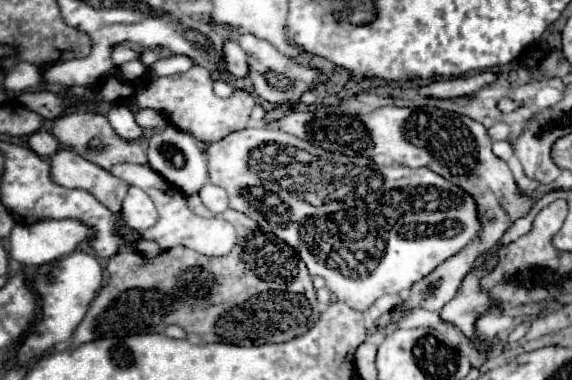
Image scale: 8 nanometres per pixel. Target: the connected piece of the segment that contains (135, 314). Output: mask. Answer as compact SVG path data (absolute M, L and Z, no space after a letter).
M228 210L228 214L232 214L232 222L236 224L238 228L238 244L234 246L234 250L226 256L218 256L218 258L208 258L208 256L202 256L194 250L188 250L188 248L170 248L166 252L162 252L160 256L156 258L144 258L136 252L132 252L132 248L122 248L116 256L110 258L108 262L108 274L110 274L110 280L108 284L100 290L100 294L92 300L84 320L78 324L78 328L74 330L72 334L72 344L70 348L78 348L80 344L86 344L86 342L92 342L92 340L98 340L98 338L110 338L112 334L116 338L126 338L126 336L134 336L134 334L162 334L166 326L170 324L176 324L180 328L186 330L186 334L196 334L202 342L224 342L224 344L238 344L238 346L262 346L262 344L278 344L278 342L286 342L286 340L292 340L294 336L302 336L306 334L316 322L318 322L318 316L320 316L320 306L318 306L318 300L316 300L316 290L312 286L312 278L308 274L308 268L306 264L302 262L302 258L294 252L294 248L290 248L284 240L278 240L274 234L270 232L262 232L254 220L250 220L246 214L240 214L240 212L234 212L234 210Z

